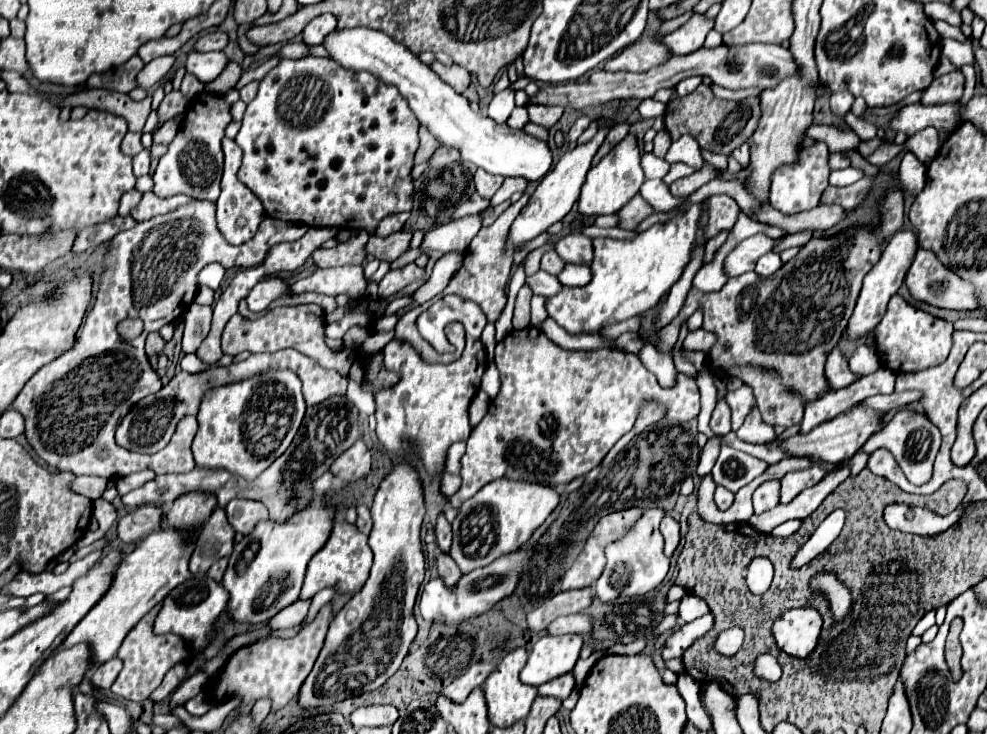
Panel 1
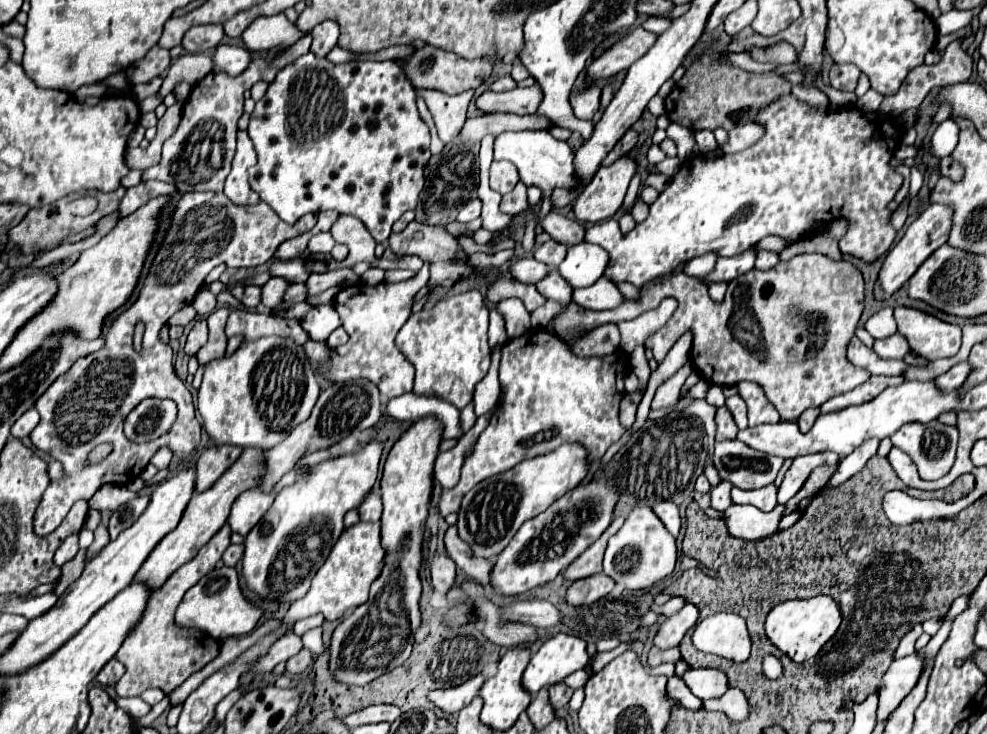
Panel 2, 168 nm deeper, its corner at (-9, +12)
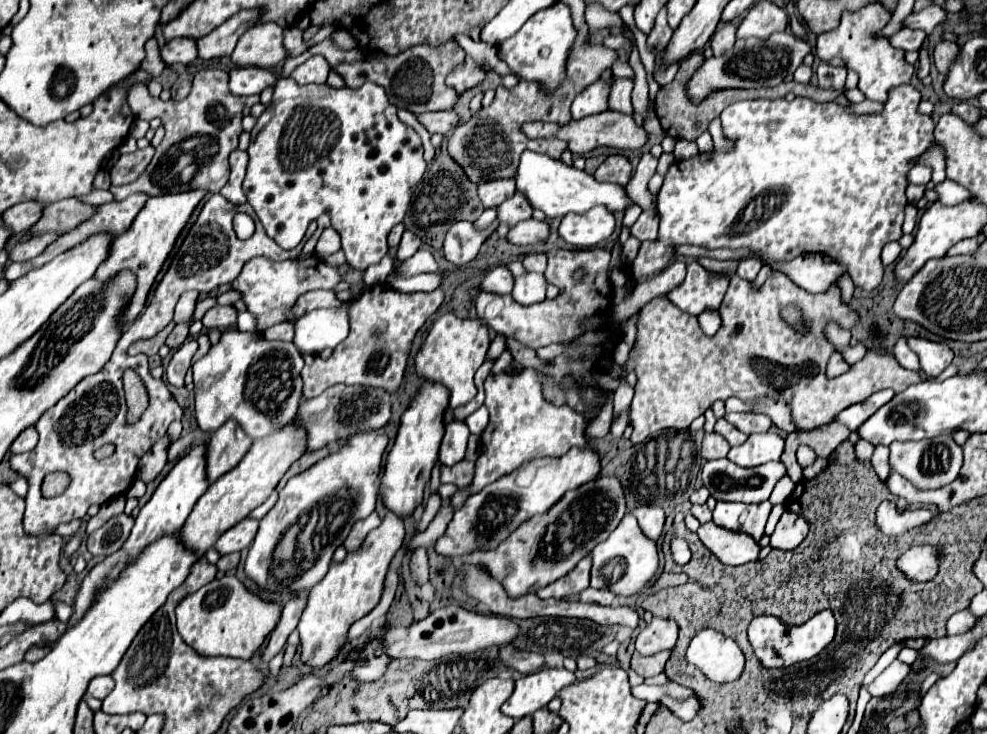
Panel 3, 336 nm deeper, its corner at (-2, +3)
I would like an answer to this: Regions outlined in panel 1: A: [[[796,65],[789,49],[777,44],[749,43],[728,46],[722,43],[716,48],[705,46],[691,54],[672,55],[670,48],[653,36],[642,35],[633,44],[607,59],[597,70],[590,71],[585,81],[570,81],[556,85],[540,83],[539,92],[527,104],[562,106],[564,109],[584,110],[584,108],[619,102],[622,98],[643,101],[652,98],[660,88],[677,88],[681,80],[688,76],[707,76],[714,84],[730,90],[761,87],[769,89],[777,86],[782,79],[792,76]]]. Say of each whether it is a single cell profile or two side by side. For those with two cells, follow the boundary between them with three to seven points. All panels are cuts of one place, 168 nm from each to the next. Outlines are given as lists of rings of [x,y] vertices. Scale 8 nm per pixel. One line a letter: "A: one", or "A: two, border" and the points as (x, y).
A: two, border (672, 55), (664, 62), (641, 72), (624, 70), (606, 71), (600, 68)

